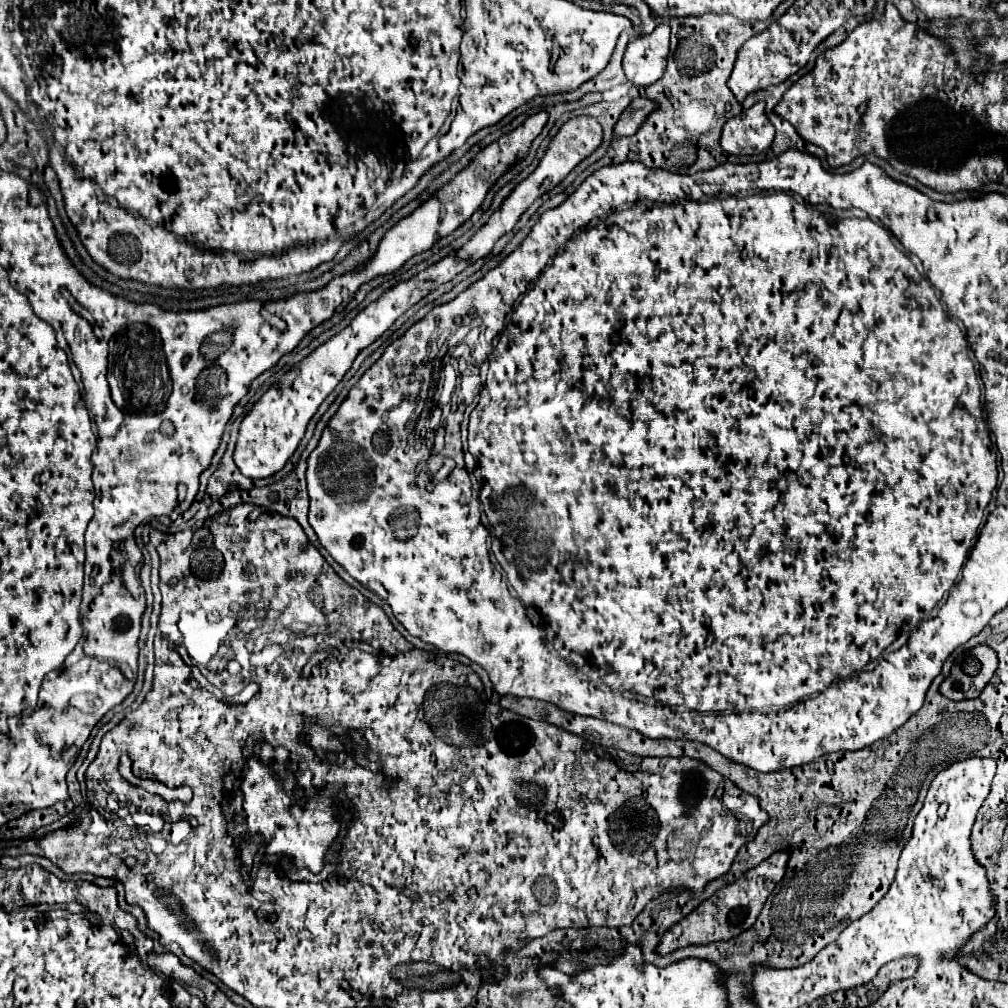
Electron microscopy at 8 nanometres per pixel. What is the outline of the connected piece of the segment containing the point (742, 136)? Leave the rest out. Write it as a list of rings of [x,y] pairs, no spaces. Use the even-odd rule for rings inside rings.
[[[764,101],[726,121],[720,145],[730,155],[758,155],[772,145],[774,125],[764,113]]]

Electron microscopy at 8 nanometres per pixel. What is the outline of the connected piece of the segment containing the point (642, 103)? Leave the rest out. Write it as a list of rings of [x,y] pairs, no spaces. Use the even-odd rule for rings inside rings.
[[[636,99],[632,101],[630,109],[622,113],[618,121],[618,129],[614,129],[616,137],[630,137],[638,131],[638,127],[646,121],[646,117],[656,109],[656,103],[652,99]]]

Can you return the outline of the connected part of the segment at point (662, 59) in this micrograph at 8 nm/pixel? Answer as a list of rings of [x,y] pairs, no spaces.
[[[664,23],[654,33],[632,41],[624,53],[624,73],[634,85],[656,83],[666,71],[670,51],[670,27]]]

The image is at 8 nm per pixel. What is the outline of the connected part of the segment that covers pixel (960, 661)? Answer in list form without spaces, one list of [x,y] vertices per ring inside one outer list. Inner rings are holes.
[[[976,645],[974,649],[970,649],[970,653],[956,659],[956,663],[952,665],[952,675],[948,675],[940,685],[940,693],[954,701],[962,701],[966,697],[974,699],[990,683],[996,667],[996,651],[988,645]]]

